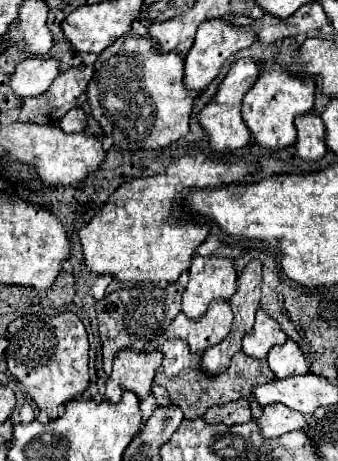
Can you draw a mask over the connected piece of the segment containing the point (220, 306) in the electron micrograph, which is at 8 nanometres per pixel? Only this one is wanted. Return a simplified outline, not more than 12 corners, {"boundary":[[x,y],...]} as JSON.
{"boundary":[[226,301],[210,305],[200,321],[170,325],[170,335],[204,353],[220,343],[232,325]]}

